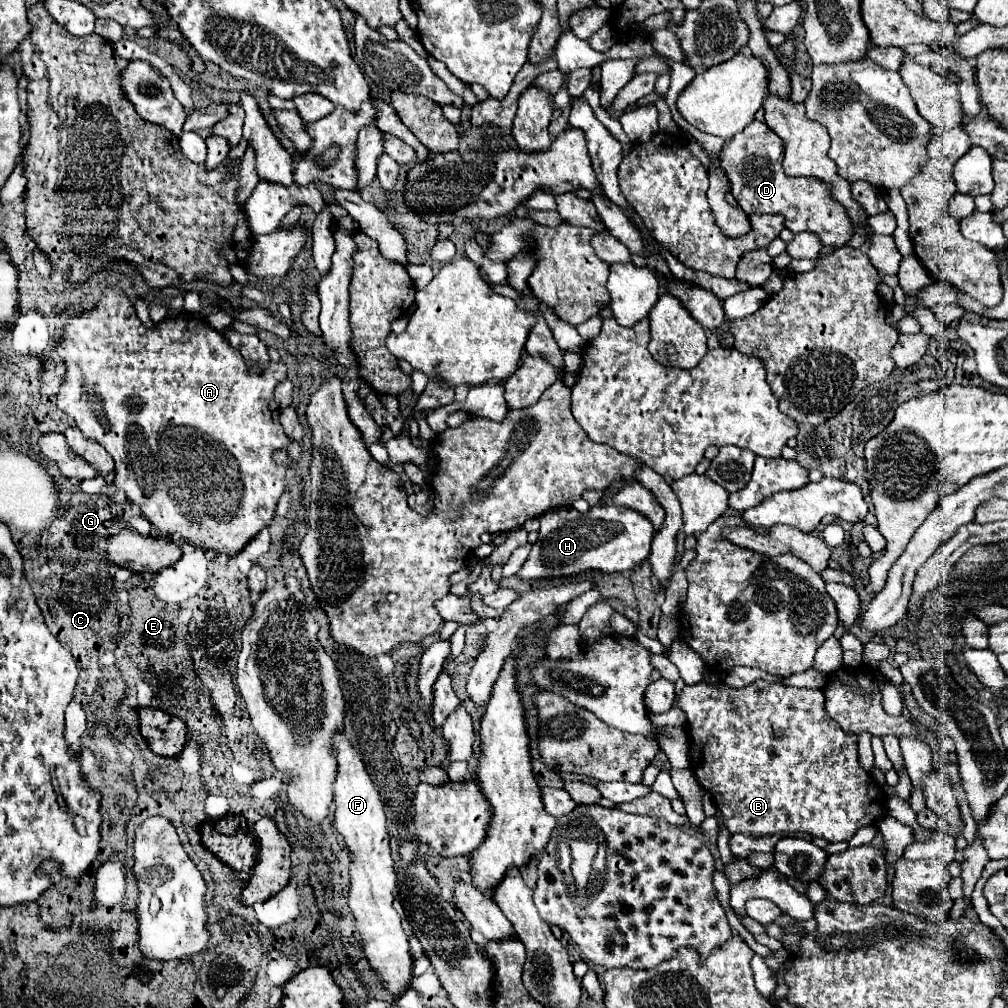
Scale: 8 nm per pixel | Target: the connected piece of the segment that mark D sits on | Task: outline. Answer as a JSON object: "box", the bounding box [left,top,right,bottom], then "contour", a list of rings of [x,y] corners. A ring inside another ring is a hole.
{"box":[722,120,852,246],"contour":[[[754,120],[752,124],[748,124],[742,132],[738,132],[722,150],[722,166],[728,172],[728,178],[732,180],[732,196],[736,198],[736,202],[744,208],[746,214],[784,214],[786,216],[786,228],[794,234],[798,232],[814,232],[822,244],[834,244],[834,246],[842,246],[852,234],[852,222],[846,216],[844,208],[840,208],[840,204],[830,200],[830,188],[824,188],[824,184],[816,178],[792,178],[786,176],[782,170],[782,160],[784,160],[784,144],[778,138],[778,134],[774,134],[766,122],[758,122]]]}

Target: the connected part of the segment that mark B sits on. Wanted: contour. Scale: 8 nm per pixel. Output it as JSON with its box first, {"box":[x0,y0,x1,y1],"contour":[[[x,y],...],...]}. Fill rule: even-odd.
{"box":[676,680,886,842],"contour":[[[754,680],[742,690],[730,690],[726,684],[720,686],[708,686],[704,682],[694,686],[684,686],[682,694],[676,698],[676,706],[680,706],[686,712],[688,720],[688,738],[690,738],[690,770],[696,774],[700,786],[712,794],[718,810],[724,814],[724,824],[730,830],[730,834],[744,834],[752,838],[764,838],[764,836],[792,836],[792,834],[808,834],[816,838],[824,838],[828,842],[842,842],[850,840],[858,828],[862,826],[874,826],[880,818],[880,814],[886,812],[884,806],[884,792],[878,784],[874,784],[874,778],[864,772],[858,764],[858,750],[856,750],[856,736],[848,736],[842,732],[842,728],[824,712],[824,694],[822,690],[812,688],[794,688],[784,684],[774,684],[766,680]]]}

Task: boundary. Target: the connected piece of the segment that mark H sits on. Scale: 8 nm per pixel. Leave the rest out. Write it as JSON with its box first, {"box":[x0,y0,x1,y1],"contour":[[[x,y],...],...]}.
{"box":[518,506,654,578],"contour":[[[592,506],[586,514],[574,508],[554,508],[540,516],[538,542],[532,544],[530,556],[520,568],[518,576],[530,578],[552,578],[552,576],[576,576],[582,570],[600,572],[626,572],[640,566],[652,548],[654,526],[652,522],[624,506]]]}

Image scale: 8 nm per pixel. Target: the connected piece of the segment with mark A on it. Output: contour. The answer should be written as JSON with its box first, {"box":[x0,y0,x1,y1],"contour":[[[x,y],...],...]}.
{"box":[56,288,302,556],"contour":[[[106,288],[104,296],[96,302],[96,308],[90,312],[82,312],[78,316],[70,316],[64,326],[62,340],[56,346],[58,356],[64,360],[66,374],[62,380],[62,386],[58,390],[58,408],[64,410],[68,416],[72,416],[74,424],[84,432],[84,436],[98,440],[106,452],[116,462],[116,486],[118,490],[126,492],[128,500],[132,504],[138,504],[142,514],[160,530],[164,536],[176,536],[178,540],[198,544],[204,548],[214,548],[218,552],[224,552],[228,556],[242,550],[246,542],[250,542],[262,528],[266,528],[272,520],[272,514],[276,510],[278,498],[282,496],[286,488],[286,472],[290,466],[276,464],[274,452],[276,450],[288,450],[290,464],[298,464],[302,460],[302,442],[290,440],[280,424],[280,406],[274,400],[274,388],[276,384],[288,380],[288,370],[284,362],[268,362],[264,370],[250,366],[246,358],[224,340],[224,336],[214,330],[204,318],[198,318],[196,314],[182,312],[176,318],[164,318],[162,322],[154,324],[152,328],[144,326],[144,322],[138,318],[136,308],[132,300],[120,290],[120,288]]]}

